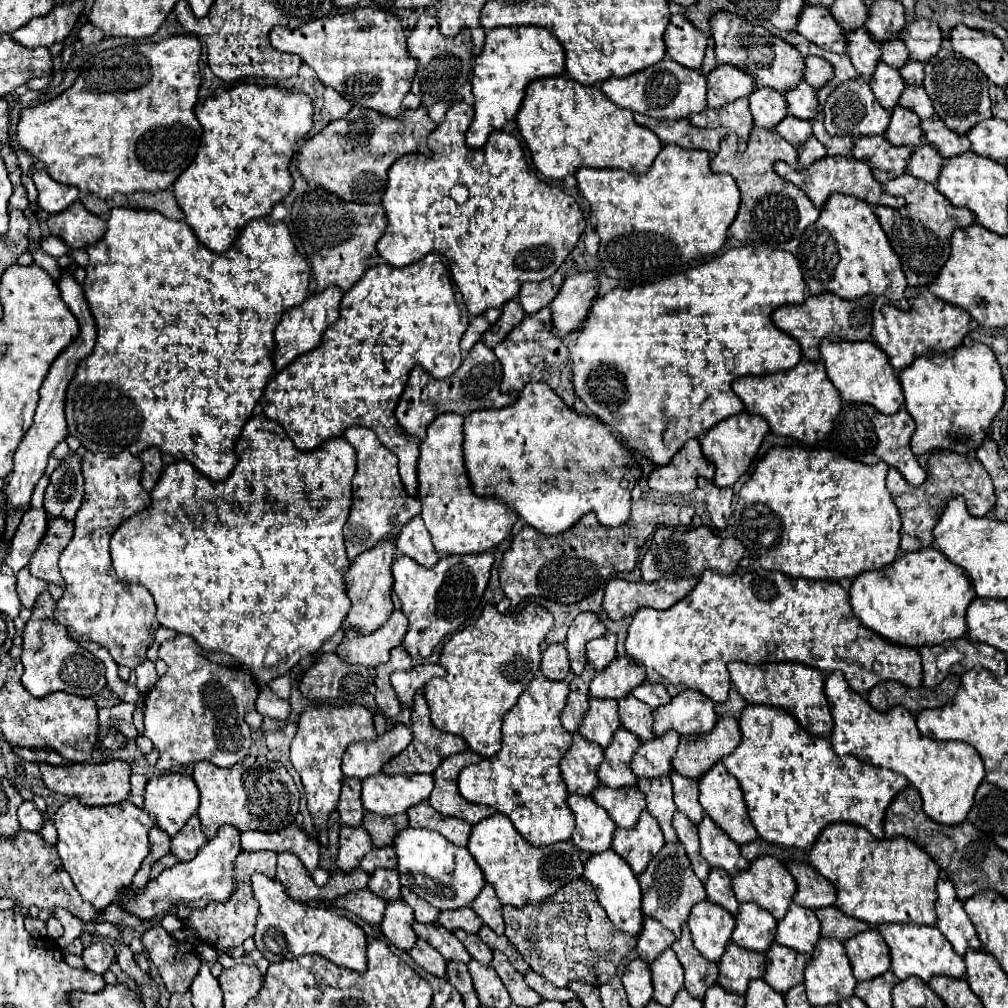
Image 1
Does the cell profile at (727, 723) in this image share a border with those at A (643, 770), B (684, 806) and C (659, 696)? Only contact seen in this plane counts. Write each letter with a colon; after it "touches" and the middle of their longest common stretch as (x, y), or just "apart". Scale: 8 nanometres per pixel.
A: touches (675, 753)
B: touches (685, 775)
C: apart

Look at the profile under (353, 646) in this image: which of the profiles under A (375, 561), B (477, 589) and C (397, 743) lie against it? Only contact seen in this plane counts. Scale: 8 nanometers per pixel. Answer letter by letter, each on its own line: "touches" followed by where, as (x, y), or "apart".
A: touches (374, 629)
B: touches (406, 627)
C: apart

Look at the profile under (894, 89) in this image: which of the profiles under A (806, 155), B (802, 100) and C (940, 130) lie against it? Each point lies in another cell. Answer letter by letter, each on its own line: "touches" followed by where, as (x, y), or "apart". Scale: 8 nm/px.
A: apart
B: apart
C: apart

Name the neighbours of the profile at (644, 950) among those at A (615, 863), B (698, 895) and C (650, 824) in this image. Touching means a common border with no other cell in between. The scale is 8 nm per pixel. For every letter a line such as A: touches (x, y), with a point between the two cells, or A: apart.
A: touches (642, 927)
B: touches (662, 925)
C: apart

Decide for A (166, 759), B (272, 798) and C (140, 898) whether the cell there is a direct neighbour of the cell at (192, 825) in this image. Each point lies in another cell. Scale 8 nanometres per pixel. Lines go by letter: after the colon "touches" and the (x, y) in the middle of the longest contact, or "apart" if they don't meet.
A: apart
B: touches (200, 827)
C: touches (194, 855)

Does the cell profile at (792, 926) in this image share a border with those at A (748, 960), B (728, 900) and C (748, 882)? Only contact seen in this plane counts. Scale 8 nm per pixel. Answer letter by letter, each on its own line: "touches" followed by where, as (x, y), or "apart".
A: apart
B: apart
C: touches (786, 911)

